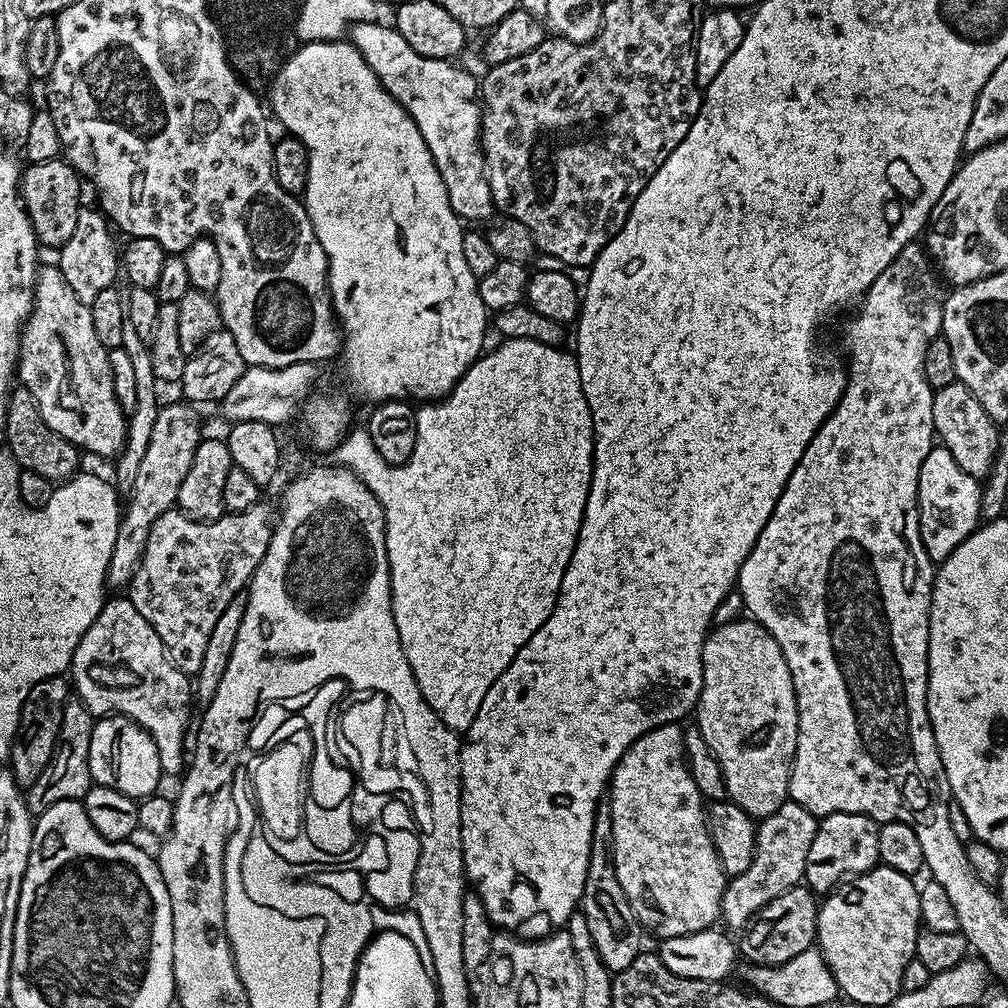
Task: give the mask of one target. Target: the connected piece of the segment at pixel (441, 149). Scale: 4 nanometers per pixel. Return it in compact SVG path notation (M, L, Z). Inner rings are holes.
M384 22L353 24L350 42L366 58L385 90L414 118L434 158L434 166L438 166L442 182L446 182L448 201L456 215L464 222L490 219L494 205L480 148L482 104L478 99L477 77L455 68L452 65L455 63L448 60L419 56L395 27L387 28Z

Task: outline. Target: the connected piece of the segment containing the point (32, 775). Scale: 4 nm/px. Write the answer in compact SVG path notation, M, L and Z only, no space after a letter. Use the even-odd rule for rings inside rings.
M63 675L51 676L38 682L34 690L26 694L26 702L22 706L20 715L20 725L10 753L10 771L21 789L32 788L34 782L42 778L42 770L46 770L46 766L52 761L52 756L56 752L58 730L62 726L62 710L67 706L69 699L70 684Z

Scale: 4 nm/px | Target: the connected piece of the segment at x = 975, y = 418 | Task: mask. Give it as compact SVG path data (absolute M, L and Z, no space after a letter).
M957 382L933 391L932 413L935 435L942 447L954 454L954 462L958 462L958 466L962 466L966 474L977 478L987 477L1000 450L1000 428L990 418L990 414L982 410L982 402L974 398L966 385Z

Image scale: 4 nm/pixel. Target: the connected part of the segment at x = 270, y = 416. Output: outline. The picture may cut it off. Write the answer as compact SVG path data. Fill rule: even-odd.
M315 363L291 364L281 368L245 367L242 378L234 382L234 390L226 394L222 402L224 416L228 422L266 422L273 426L281 426L287 420L295 421L305 400L313 395L312 387L316 384Z

